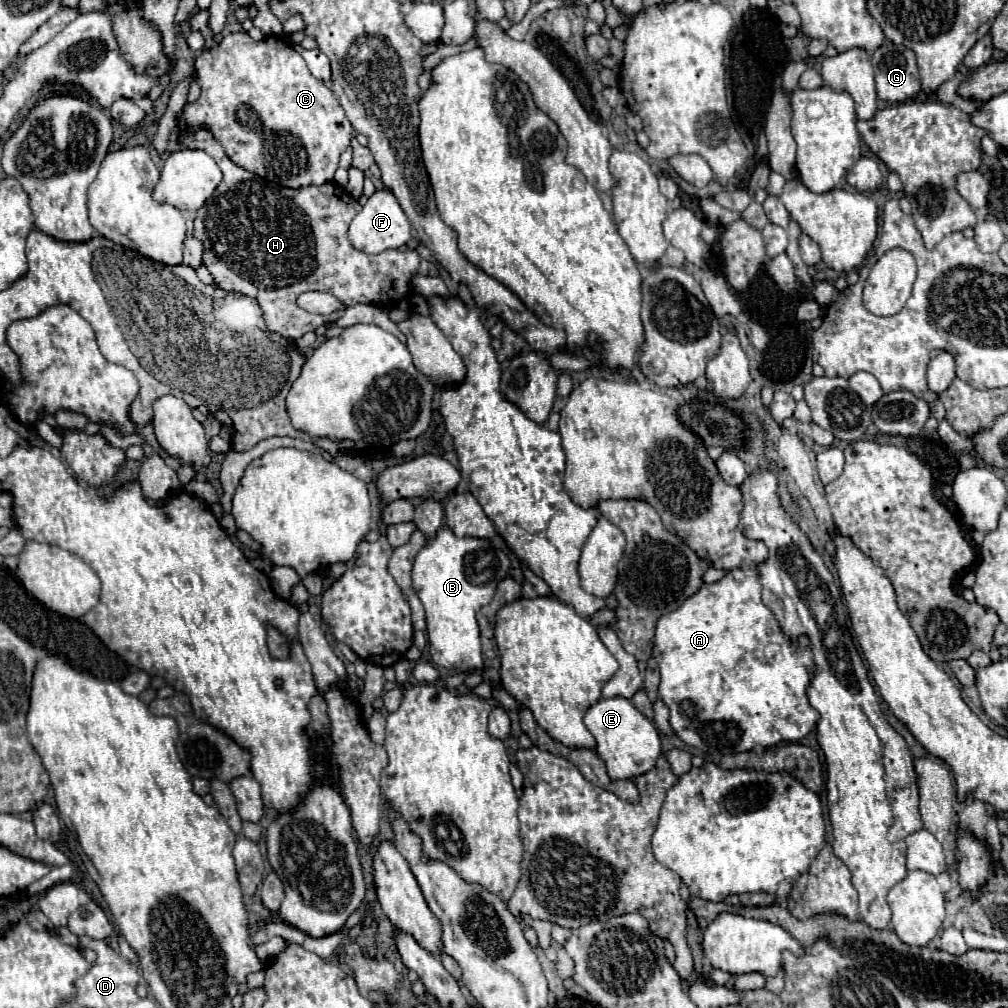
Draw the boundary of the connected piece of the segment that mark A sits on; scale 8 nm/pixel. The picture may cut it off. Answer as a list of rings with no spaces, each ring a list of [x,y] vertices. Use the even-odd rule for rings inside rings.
[[[732,569],[726,573],[726,577],[722,577],[722,581],[716,583],[704,583],[702,589],[698,589],[698,593],[694,593],[694,597],[688,597],[676,611],[662,615],[656,621],[656,635],[654,635],[654,649],[652,649],[654,659],[658,661],[658,669],[660,669],[660,699],[668,705],[670,709],[670,725],[674,729],[674,733],[688,745],[700,749],[702,753],[706,753],[708,759],[718,761],[724,755],[736,755],[742,751],[750,751],[756,745],[762,747],[774,747],[778,743],[784,741],[800,741],[802,737],[806,737],[818,723],[820,713],[808,703],[806,697],[806,689],[810,685],[810,679],[814,677],[814,659],[810,653],[810,639],[806,635],[796,637],[796,641],[788,639],[774,613],[762,603],[762,585],[760,585],[760,577],[756,569]]]

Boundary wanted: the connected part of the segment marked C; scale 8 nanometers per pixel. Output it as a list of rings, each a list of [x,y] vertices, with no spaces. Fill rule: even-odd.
[[[230,33],[226,35],[220,43],[208,47],[208,49],[202,49],[202,53],[196,57],[196,75],[198,75],[198,83],[202,87],[202,93],[200,97],[194,101],[194,103],[188,103],[182,111],[182,121],[196,129],[200,125],[206,125],[212,135],[220,141],[220,145],[224,147],[226,155],[242,169],[246,171],[252,171],[268,181],[276,181],[284,187],[292,187],[292,189],[298,189],[298,187],[308,187],[308,185],[324,185],[324,183],[332,183],[334,181],[334,171],[338,169],[338,159],[340,155],[350,147],[350,135],[352,135],[352,125],[350,121],[346,119],[344,115],[344,109],[342,105],[338,103],[338,99],[334,97],[334,93],[322,83],[318,81],[306,67],[306,61],[302,59],[302,55],[298,55],[292,45],[284,39],[284,37],[276,37],[276,35],[270,35],[270,37],[264,37],[262,41],[254,41],[248,37],[248,33]]]

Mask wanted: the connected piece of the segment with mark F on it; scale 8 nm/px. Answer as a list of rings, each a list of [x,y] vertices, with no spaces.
[[[390,189],[376,191],[372,197],[368,197],[362,211],[350,223],[348,239],[358,251],[364,251],[364,253],[382,253],[386,249],[398,249],[400,245],[406,245],[412,239],[410,221]]]

